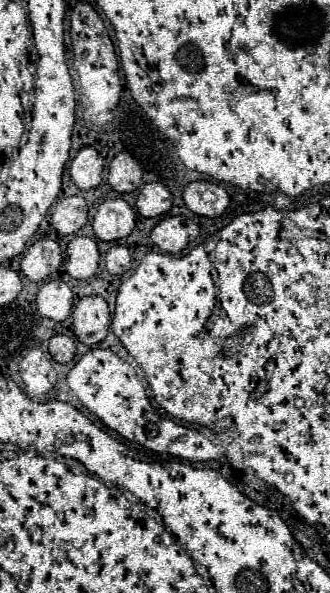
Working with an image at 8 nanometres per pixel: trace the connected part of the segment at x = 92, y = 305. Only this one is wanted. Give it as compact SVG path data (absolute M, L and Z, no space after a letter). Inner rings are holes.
M83 297L73 309L73 333L89 347L105 339L111 324L111 311L103 297Z

